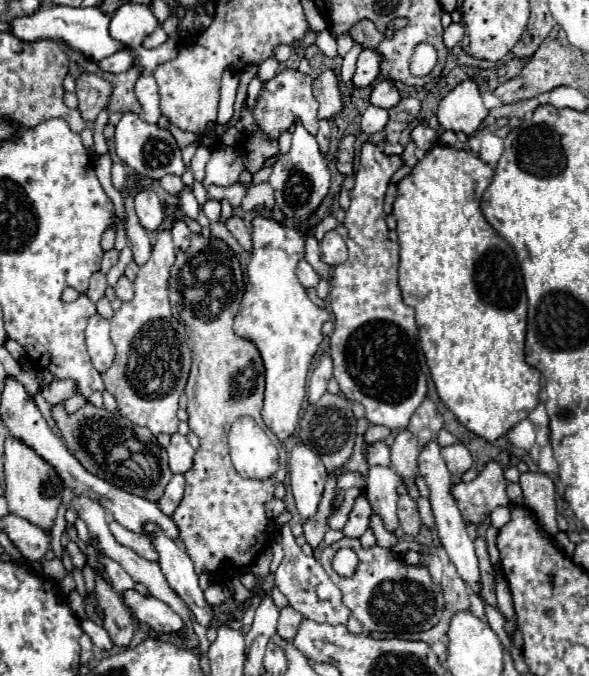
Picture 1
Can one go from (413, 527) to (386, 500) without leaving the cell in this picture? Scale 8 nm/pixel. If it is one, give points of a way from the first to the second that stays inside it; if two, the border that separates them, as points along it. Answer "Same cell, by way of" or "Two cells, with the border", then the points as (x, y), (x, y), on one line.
Two cells, with the border (399, 495), (399, 499), (397, 502), (397, 516), (399, 521), (400, 533)

